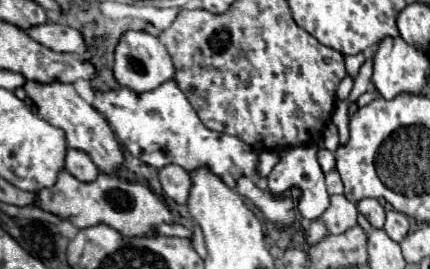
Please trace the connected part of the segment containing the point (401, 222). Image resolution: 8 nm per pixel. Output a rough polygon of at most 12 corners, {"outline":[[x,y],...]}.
{"outline":[[400,211],[386,213],[384,231],[400,243],[408,231],[408,217]]}

